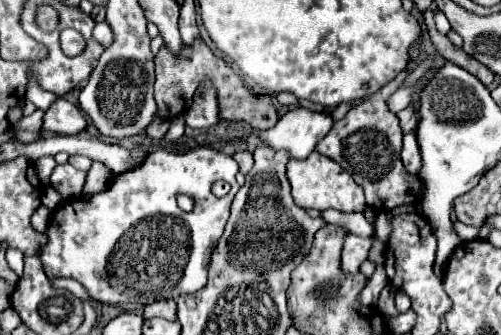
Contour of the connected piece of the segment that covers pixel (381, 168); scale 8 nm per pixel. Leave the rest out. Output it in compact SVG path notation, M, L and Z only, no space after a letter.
M390 82L370 98L352 106L352 110L342 120L334 122L332 130L316 146L316 152L338 162L364 188L368 206L378 208L380 200L382 210L402 206L406 204L406 194L414 192L416 196L420 196L422 190L418 176L410 176L400 160L402 132L398 126L398 118L386 108L386 100L394 90L396 82Z

